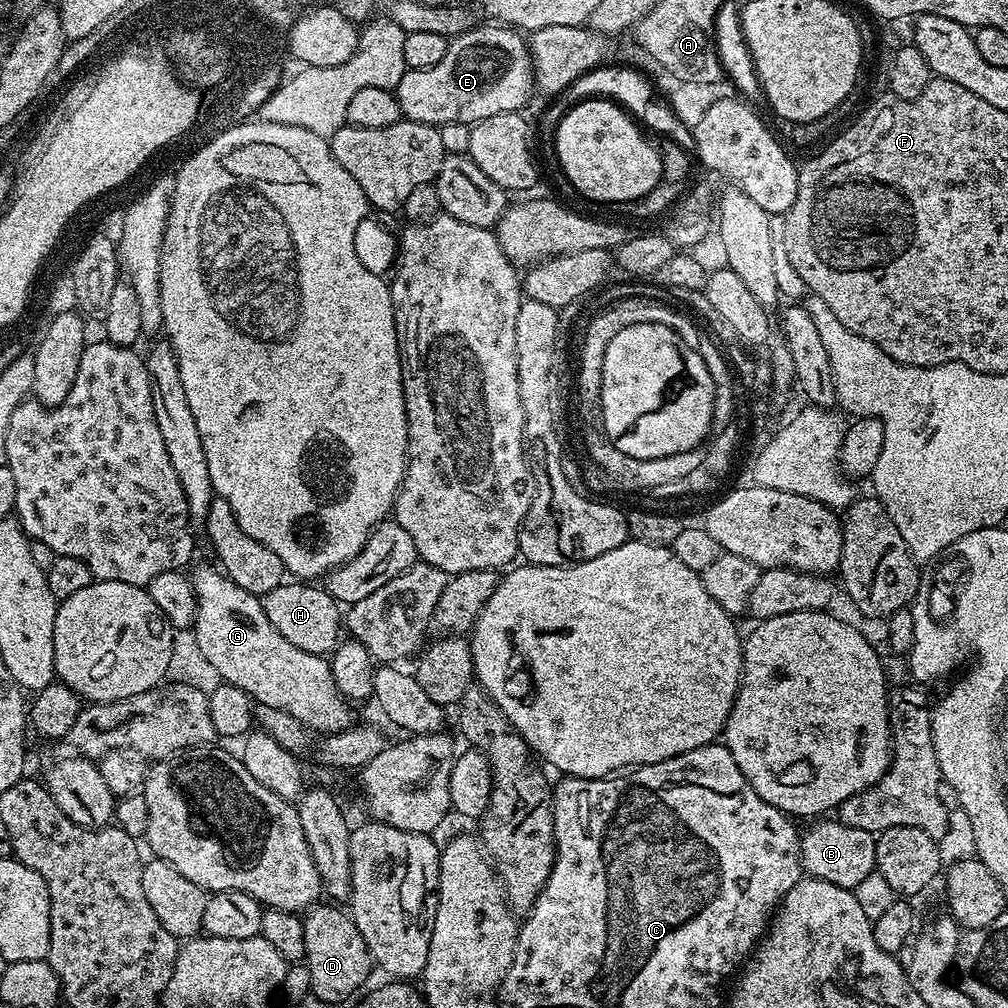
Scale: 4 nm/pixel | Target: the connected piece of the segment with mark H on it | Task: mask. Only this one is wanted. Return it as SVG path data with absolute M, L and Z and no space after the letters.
M285 582L274 586L274 590L262 597L266 618L270 618L270 626L274 626L274 630L278 630L286 642L294 642L298 650L327 657L342 639L341 605L322 586L312 582L292 583L296 584Z

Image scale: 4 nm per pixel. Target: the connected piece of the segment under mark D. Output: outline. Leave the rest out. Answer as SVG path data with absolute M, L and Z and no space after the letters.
M320 902L303 913L306 950L303 963L310 970L311 995L324 1004L340 1004L348 1000L374 972L374 961L358 926L343 907L332 902Z

